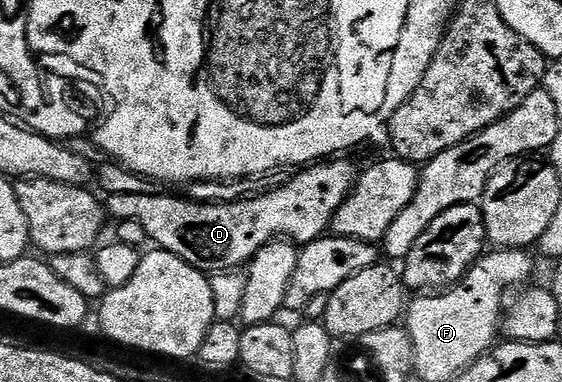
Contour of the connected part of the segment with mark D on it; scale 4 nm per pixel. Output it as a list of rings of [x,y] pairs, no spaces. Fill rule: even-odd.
[[[328,158],[301,167],[297,171],[300,173],[285,184],[229,204],[199,204],[183,195],[118,194],[107,197],[106,212],[116,222],[139,222],[157,249],[182,258],[199,272],[219,274],[240,270],[274,239],[287,238],[303,246],[331,229],[334,214],[351,194],[358,175],[358,168],[344,159],[348,158]]]

